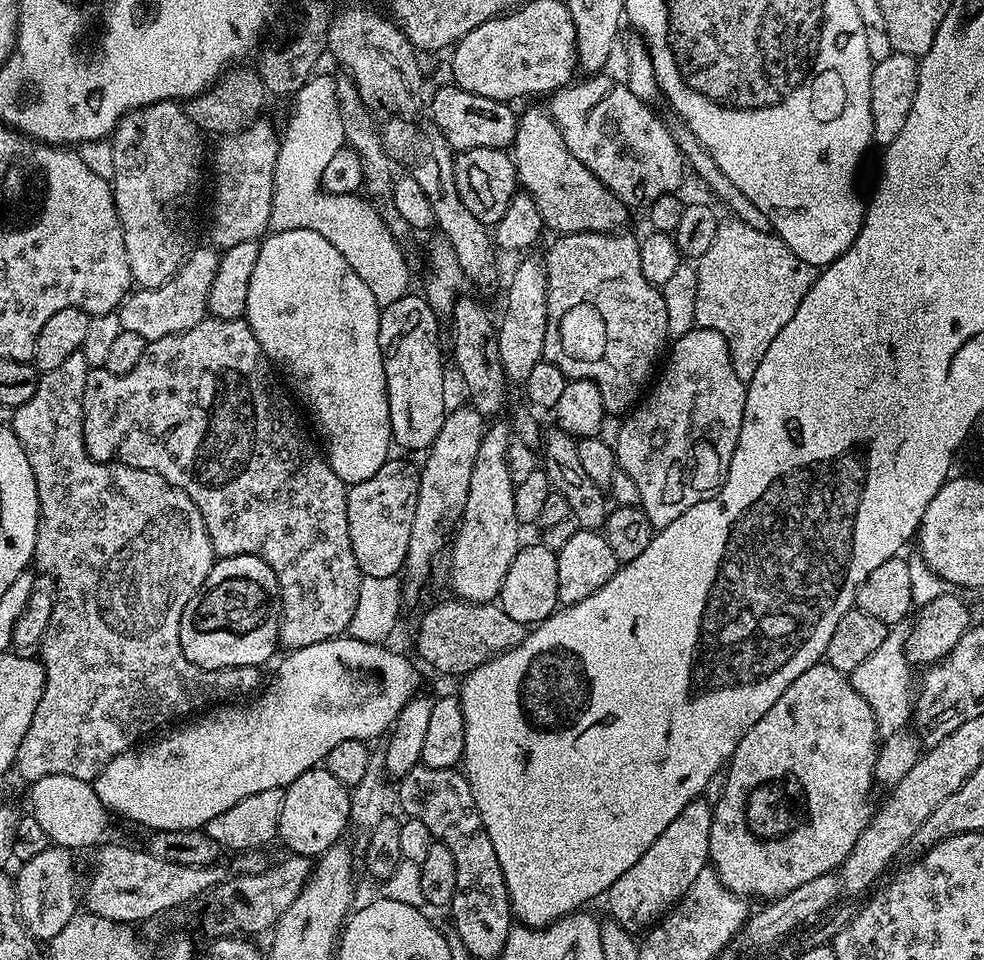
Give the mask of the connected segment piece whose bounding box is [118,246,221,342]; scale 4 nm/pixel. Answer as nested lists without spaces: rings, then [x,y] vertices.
[[[205,246],[196,256],[196,264],[185,263],[165,284],[157,288],[137,287],[118,309],[121,329],[130,334],[142,334],[144,340],[151,342],[201,324],[208,312],[210,282],[214,282],[214,274],[218,274],[220,257],[217,249]]]

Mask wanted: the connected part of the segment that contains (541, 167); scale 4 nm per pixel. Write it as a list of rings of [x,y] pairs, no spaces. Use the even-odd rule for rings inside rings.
[[[532,108],[529,112],[520,112],[516,121],[516,141],[510,149],[512,161],[516,164],[516,174],[523,191],[532,196],[543,223],[553,228],[553,233],[569,232],[616,232],[628,220],[629,205],[624,204],[614,193],[596,177],[589,168],[582,166],[574,154],[564,145],[564,139],[555,124],[550,122],[547,111],[539,112]]]

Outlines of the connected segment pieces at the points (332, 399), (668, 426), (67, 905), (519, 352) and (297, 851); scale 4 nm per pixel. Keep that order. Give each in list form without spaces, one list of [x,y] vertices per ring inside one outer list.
[[[287,228],[281,232],[273,231],[265,235],[259,241],[256,250],[256,260],[252,263],[252,273],[248,283],[248,293],[246,294],[246,319],[252,328],[254,338],[262,346],[262,350],[269,360],[280,364],[284,368],[289,368],[296,375],[296,380],[300,383],[300,392],[308,399],[308,408],[312,411],[312,416],[316,419],[316,424],[320,427],[320,436],[324,439],[322,443],[323,451],[326,453],[328,464],[338,474],[338,478],[343,480],[345,485],[351,486],[358,482],[366,482],[366,478],[378,474],[378,470],[390,458],[388,447],[393,447],[392,427],[390,426],[390,410],[388,409],[388,391],[386,390],[386,374],[384,373],[384,355],[378,342],[378,326],[380,325],[381,305],[376,303],[374,294],[358,274],[354,274],[352,267],[338,254],[338,250],[322,234],[318,234],[314,228]]]
[[[696,326],[691,332],[671,341],[667,356],[668,365],[660,381],[651,385],[652,393],[650,388],[647,395],[623,417],[621,432],[614,447],[617,465],[635,482],[639,507],[644,509],[656,530],[670,526],[670,522],[690,510],[690,506],[698,506],[698,502],[710,499],[723,484],[740,437],[748,397],[745,381],[734,374],[728,343],[722,334]]]
[[[50,846],[35,858],[19,865],[20,873],[15,873],[14,883],[18,897],[18,915],[24,929],[40,942],[51,942],[62,926],[77,915],[76,876],[72,873],[74,852],[69,848]]]
[[[524,260],[516,268],[512,281],[508,284],[508,305],[504,308],[504,317],[498,320],[498,350],[500,361],[504,367],[504,375],[509,381],[522,382],[534,370],[534,366],[542,359],[544,338],[546,336],[546,282],[544,269],[539,263]]]
[[[317,766],[306,770],[284,789],[279,843],[284,843],[289,853],[297,856],[319,858],[332,844],[341,839],[344,827],[348,828],[351,814],[350,790],[330,770]]]

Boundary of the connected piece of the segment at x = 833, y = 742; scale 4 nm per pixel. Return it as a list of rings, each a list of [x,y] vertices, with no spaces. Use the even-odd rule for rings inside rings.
[[[821,662],[806,670],[788,689],[766,710],[766,714],[738,742],[732,759],[726,765],[728,777],[724,780],[724,789],[720,792],[720,801],[715,801],[712,809],[712,825],[710,826],[710,850],[708,859],[710,866],[717,871],[722,886],[726,886],[736,896],[753,898],[775,898],[785,896],[790,890],[810,882],[810,878],[818,878],[827,872],[835,873],[844,860],[854,850],[854,842],[868,826],[874,812],[868,806],[868,787],[874,784],[874,769],[878,753],[878,733],[876,719],[870,706],[853,690],[849,677],[843,672],[834,670],[826,662]]]

